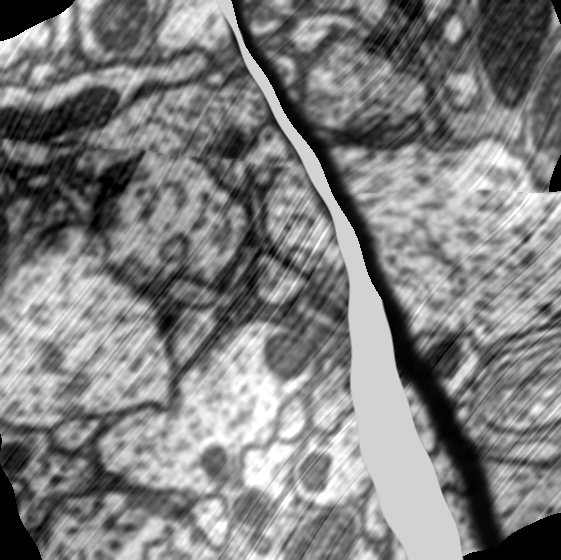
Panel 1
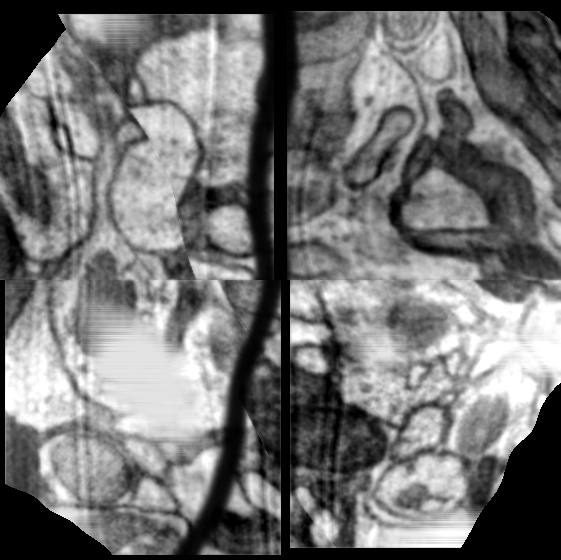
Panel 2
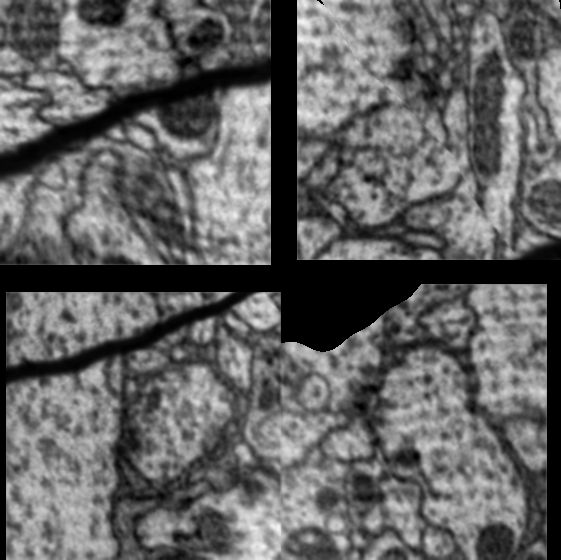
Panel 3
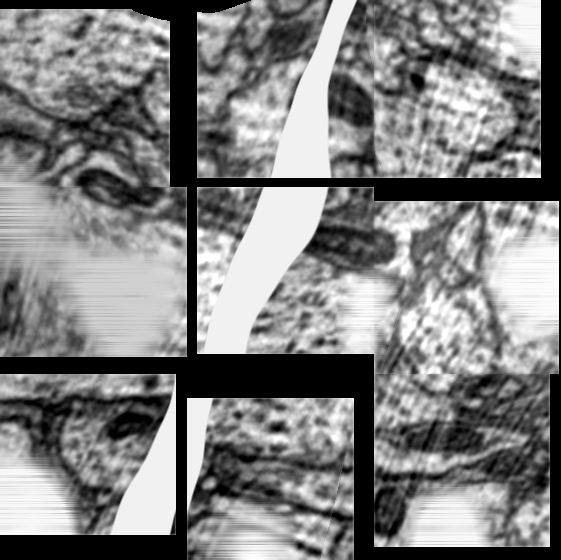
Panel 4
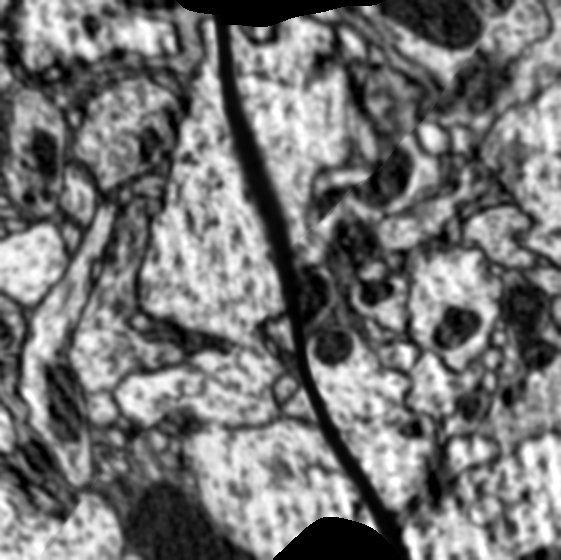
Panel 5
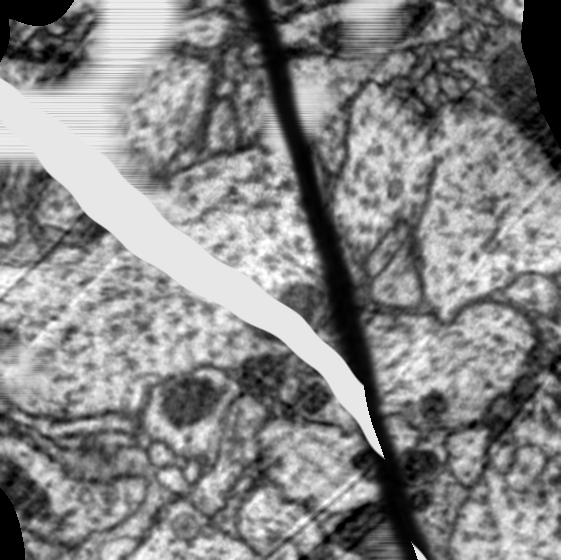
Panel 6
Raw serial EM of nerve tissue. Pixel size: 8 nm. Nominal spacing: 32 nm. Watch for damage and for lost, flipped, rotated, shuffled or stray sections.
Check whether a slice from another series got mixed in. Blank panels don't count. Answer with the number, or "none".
2

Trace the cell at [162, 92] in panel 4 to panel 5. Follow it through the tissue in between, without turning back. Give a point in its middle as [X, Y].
[493, 228]

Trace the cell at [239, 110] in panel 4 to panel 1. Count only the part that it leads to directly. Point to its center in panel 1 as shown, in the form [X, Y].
[343, 466]

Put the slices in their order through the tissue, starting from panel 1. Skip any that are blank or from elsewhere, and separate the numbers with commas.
1, 6, 3, 5, 4

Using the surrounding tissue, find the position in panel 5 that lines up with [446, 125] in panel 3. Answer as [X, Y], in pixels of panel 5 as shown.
[112, 404]

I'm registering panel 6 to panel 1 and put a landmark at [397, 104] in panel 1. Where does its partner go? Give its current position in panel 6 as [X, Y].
[64, 211]

